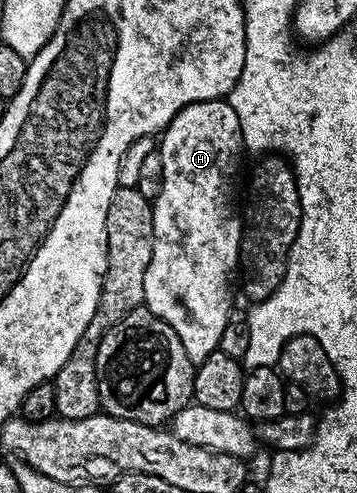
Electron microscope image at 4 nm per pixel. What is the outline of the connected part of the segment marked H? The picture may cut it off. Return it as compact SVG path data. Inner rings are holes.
M227 99L203 100L197 104L186 106L175 116L168 127L164 129L158 140L158 151L162 158L162 190L157 194L152 205L152 217L154 218L154 246L150 266L146 266L146 286L144 287L144 304L162 322L169 324L178 334L182 342L182 350L192 360L193 365L201 364L206 358L210 358L212 352L217 351L222 338L222 330L226 327L228 315L234 311L232 304L232 284L228 281L228 267L239 265L240 262L240 234L242 231L242 216L232 205L232 187L236 184L236 171L240 168L240 152L242 153L242 141L240 138L240 123L238 114L229 106Z

